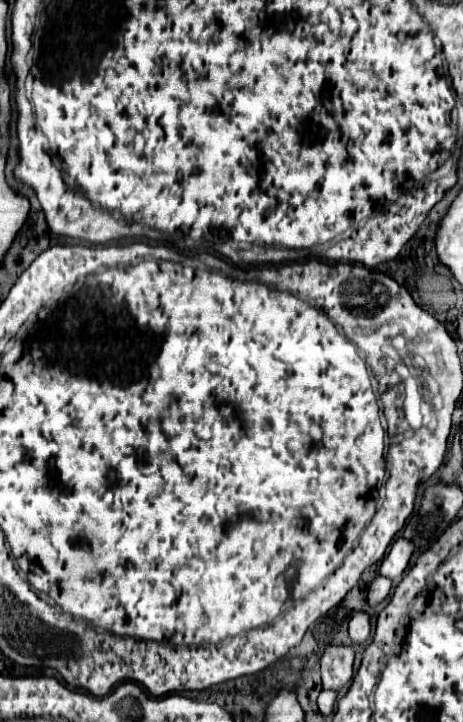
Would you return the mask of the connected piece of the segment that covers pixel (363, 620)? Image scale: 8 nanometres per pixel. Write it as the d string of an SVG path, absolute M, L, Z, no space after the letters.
M358 612L352 620L350 620L350 638L352 638L352 644L360 646L368 640L370 636L370 616L366 612Z

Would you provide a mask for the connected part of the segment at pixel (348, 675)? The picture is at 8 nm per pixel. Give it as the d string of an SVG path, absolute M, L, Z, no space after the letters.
M330 646L322 656L322 688L338 692L352 680L354 648L350 646Z

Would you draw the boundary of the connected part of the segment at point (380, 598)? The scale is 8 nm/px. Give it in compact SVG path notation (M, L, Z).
M378 576L372 584L370 584L370 590L368 590L368 606L378 606L380 602L384 602L386 600L386 596L390 594L390 590L392 590L392 582L390 580L386 580L384 576Z

